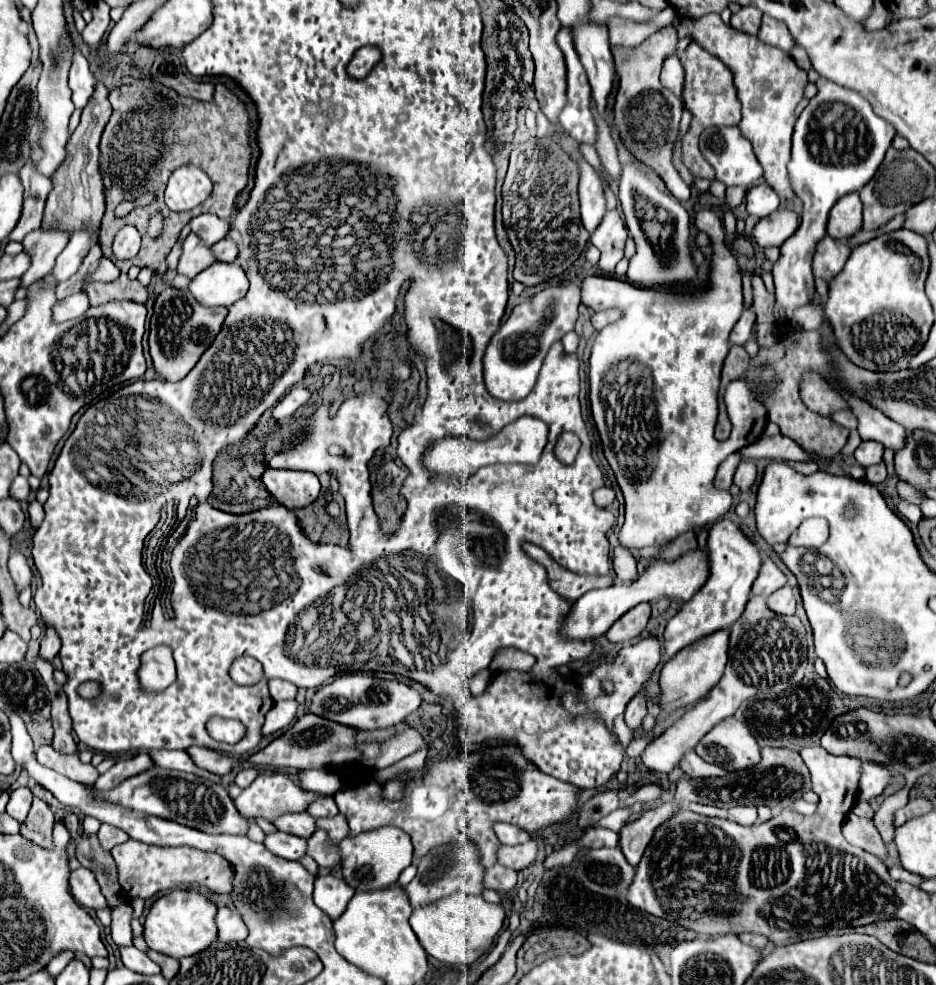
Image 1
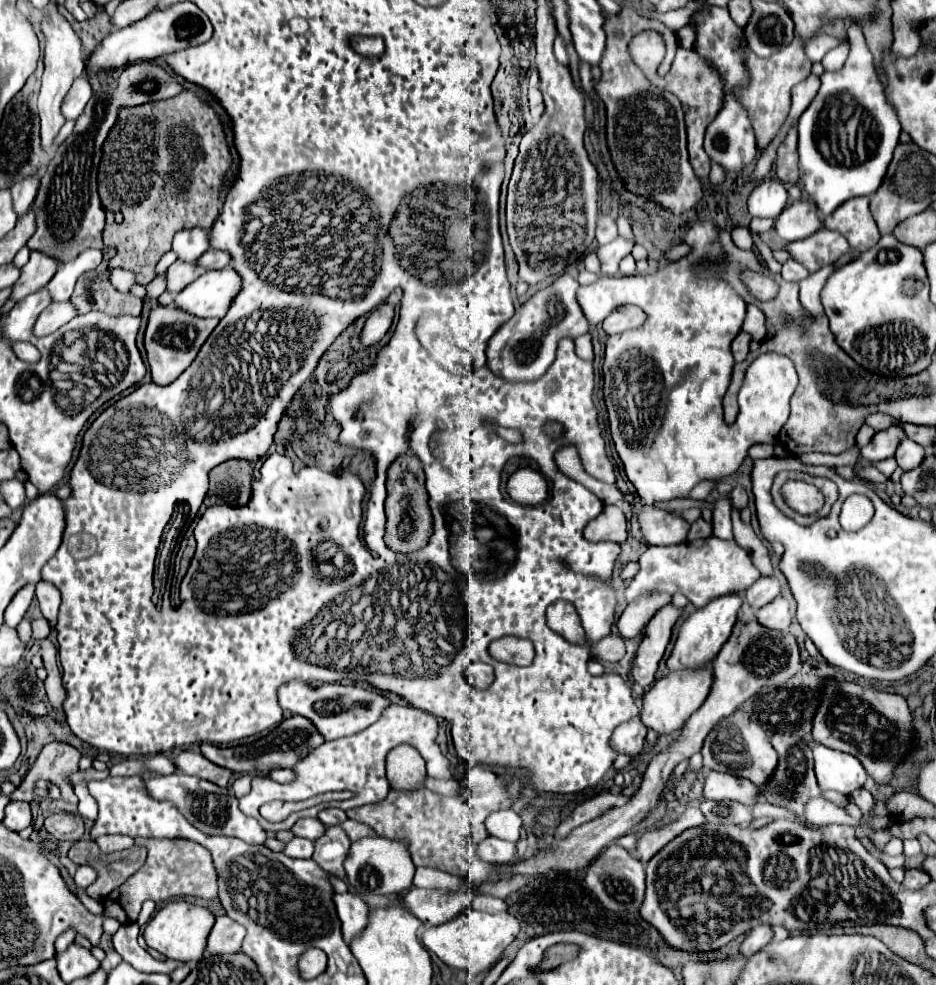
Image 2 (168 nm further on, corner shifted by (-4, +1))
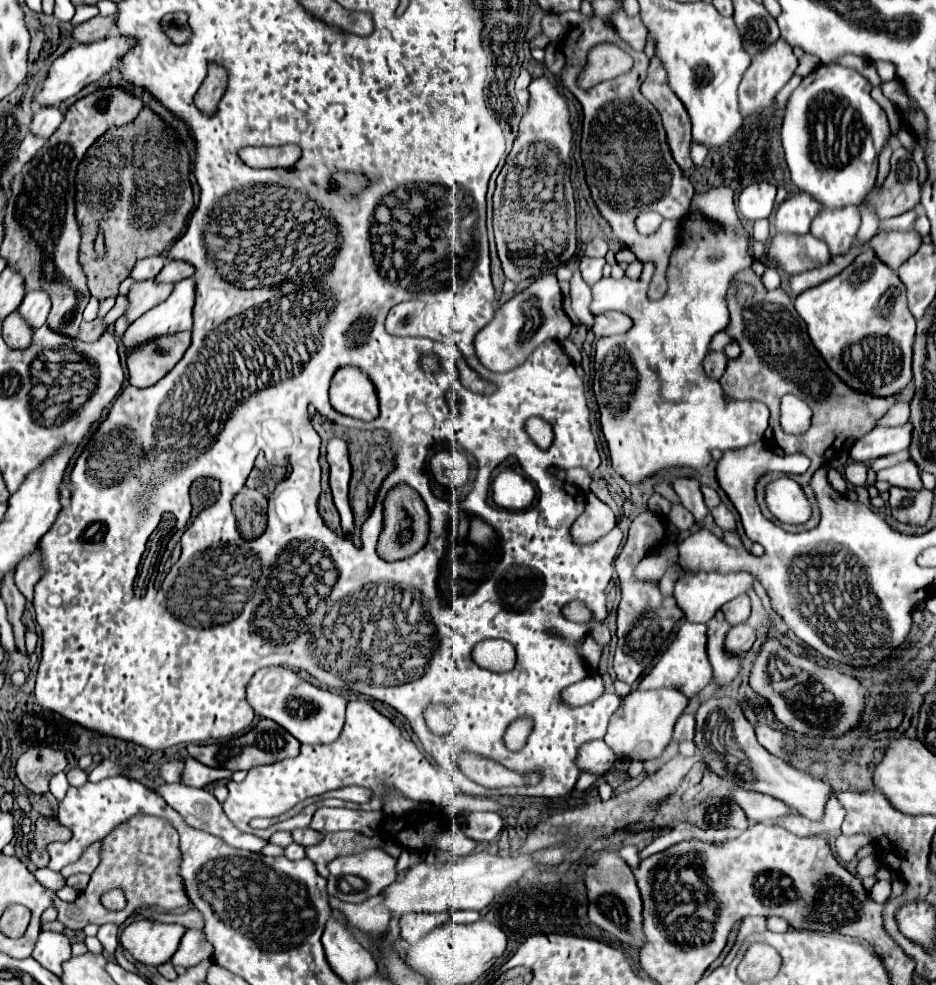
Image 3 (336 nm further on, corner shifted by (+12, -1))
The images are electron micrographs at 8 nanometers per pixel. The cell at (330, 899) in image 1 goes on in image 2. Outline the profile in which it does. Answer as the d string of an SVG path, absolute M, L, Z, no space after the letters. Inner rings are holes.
M352 892L334 894L334 904L336 904L338 918L342 922L344 942L350 944L368 924L368 906L358 894Z

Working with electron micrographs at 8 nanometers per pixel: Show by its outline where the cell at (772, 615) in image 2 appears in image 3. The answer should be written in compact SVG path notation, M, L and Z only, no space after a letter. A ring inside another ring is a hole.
M748 622L732 626L732 630L726 636L726 648L728 648L730 654L732 652L736 652L736 654L742 652L744 654L752 648L754 642L756 642L756 630Z

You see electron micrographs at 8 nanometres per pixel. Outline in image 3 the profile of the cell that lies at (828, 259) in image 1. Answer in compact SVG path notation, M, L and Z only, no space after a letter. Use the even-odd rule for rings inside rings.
M776 234L770 242L768 258L786 274L800 274L818 268L830 260L830 250L826 242L814 238L812 234Z

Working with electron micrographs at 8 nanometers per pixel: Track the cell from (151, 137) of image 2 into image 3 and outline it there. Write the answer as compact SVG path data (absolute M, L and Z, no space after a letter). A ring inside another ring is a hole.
M148 106L136 116L134 122L120 128L110 128L90 146L90 154L86 154L86 158L80 162L76 174L76 218L80 220L82 228L80 264L88 276L88 288L92 296L100 300L118 296L118 286L130 276L138 260L162 254L178 240L192 212L192 190L188 176L188 148L178 140L176 130L166 126L166 122L162 122L162 118ZM98 224L102 224L104 240L108 244L104 258L96 258L94 252Z

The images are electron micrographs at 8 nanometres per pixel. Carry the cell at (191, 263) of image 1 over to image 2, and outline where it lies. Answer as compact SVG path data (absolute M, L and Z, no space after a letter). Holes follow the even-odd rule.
M176 260L168 270L166 270L166 290L172 294L182 292L190 282L200 278L206 270L202 266L196 266L194 262L182 262Z

